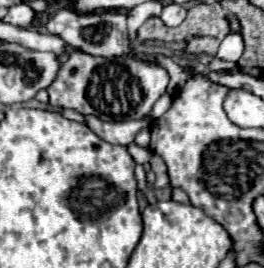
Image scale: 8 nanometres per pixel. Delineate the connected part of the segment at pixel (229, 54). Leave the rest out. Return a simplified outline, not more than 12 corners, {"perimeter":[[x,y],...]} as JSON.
{"perimeter":[[239,24],[229,26],[217,56],[237,62],[243,54]]}

